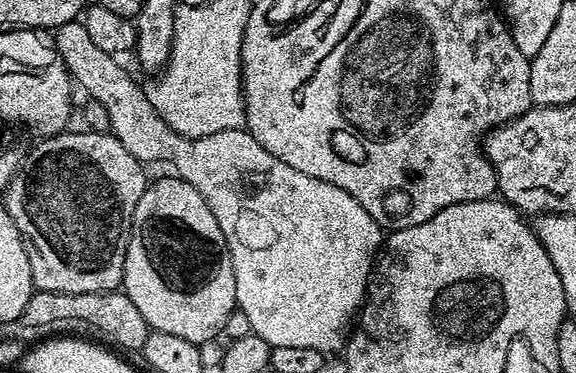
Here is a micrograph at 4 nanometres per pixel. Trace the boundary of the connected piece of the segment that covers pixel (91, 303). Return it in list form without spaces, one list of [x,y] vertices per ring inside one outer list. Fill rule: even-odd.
[[[37,290],[16,325],[21,337],[30,340],[30,343],[58,336],[77,336],[134,353],[142,349],[150,332],[144,315],[136,311],[136,303],[128,299],[124,291],[117,290],[106,293],[56,293]]]

